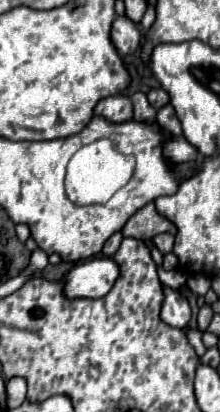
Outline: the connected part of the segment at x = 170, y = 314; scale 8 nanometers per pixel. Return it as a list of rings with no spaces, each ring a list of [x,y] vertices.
[[[165,286],[165,302],[161,308],[161,320],[173,328],[187,328],[191,316],[193,316],[193,310],[187,298],[181,296],[177,290],[171,290]]]

